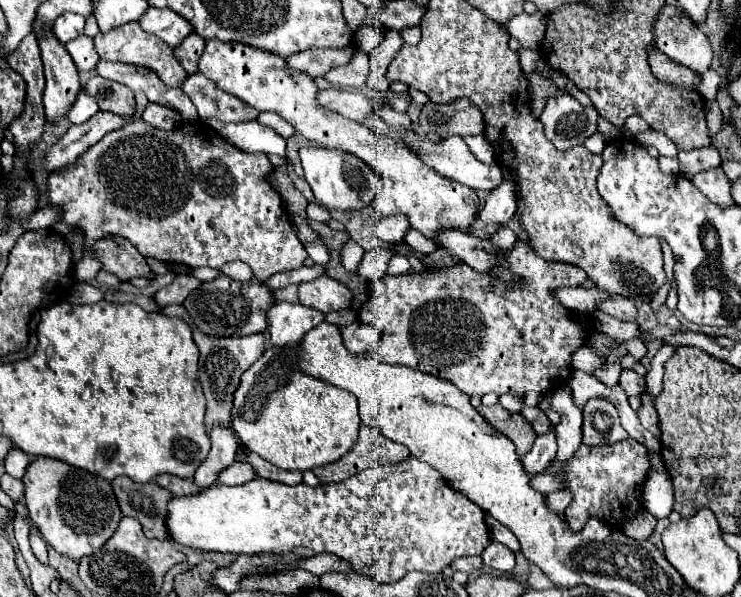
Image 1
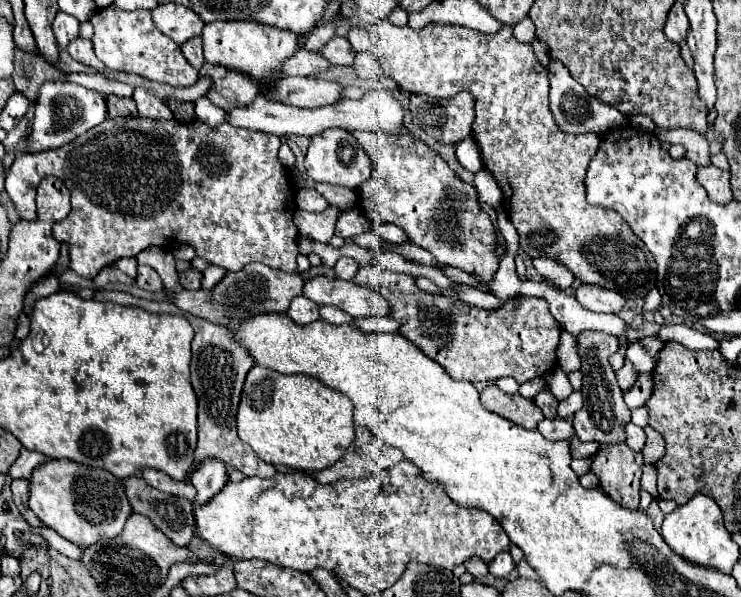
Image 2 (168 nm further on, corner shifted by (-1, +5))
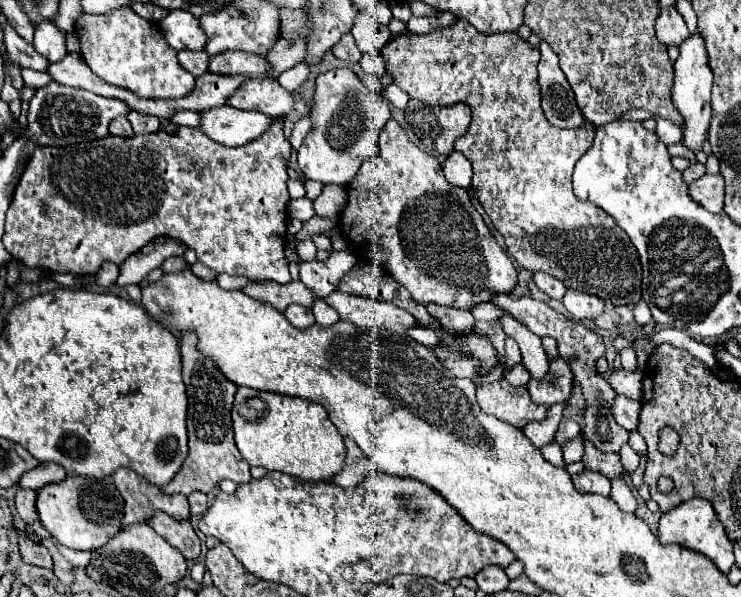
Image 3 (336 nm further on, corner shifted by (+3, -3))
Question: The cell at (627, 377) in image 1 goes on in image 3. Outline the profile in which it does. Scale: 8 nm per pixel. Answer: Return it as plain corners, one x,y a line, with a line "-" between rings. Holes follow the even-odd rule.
624,368
614,370
608,382
620,396
626,396
632,400
642,398
642,372
640,370
634,370
634,372
628,372

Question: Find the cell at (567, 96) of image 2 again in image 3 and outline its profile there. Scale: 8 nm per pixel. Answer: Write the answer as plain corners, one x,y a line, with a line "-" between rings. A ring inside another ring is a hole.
540,40
540,62
538,62
538,84
542,96
542,110
548,122
556,128
578,128
584,124
580,108
576,106
572,88
558,66
556,52
548,42

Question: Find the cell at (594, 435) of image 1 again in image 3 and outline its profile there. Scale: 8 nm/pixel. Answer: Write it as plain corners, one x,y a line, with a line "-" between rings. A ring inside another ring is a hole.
496,296
494,304
508,310
518,322
526,324
534,334
538,336
554,336
558,342
558,352
562,358
570,360
572,372
574,372
574,380
582,386
584,390
584,398
588,400
588,408
584,412
584,434
588,436
588,440
602,452
620,452
620,448
630,440
630,432
624,430
622,426
618,426
610,414
610,402
616,396
616,392
612,390
612,386
596,372
596,360
600,356
604,356
604,340
602,336
598,336
594,330
558,314
556,310
552,310
548,304
538,302
530,296
524,298
514,298
514,296

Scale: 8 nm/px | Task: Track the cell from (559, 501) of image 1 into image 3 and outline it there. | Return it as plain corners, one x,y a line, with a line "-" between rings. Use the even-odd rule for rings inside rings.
584,470
582,474
572,476
572,482
574,482
574,488
578,492
602,494
602,496
610,494
610,480
604,478
604,474
594,472
594,470

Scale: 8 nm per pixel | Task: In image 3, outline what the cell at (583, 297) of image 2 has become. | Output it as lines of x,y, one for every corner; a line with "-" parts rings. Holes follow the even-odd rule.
566,290
564,298
562,298
562,304
578,320
596,318
604,312
604,302
600,298
584,294
580,290

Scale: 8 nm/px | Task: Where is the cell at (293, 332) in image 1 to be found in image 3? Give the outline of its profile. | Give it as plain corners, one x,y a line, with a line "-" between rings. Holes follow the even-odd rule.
292,304
286,308
284,316
288,318
288,322
296,328
308,328
314,324
314,314
310,308
304,308
304,306
298,306
298,304

